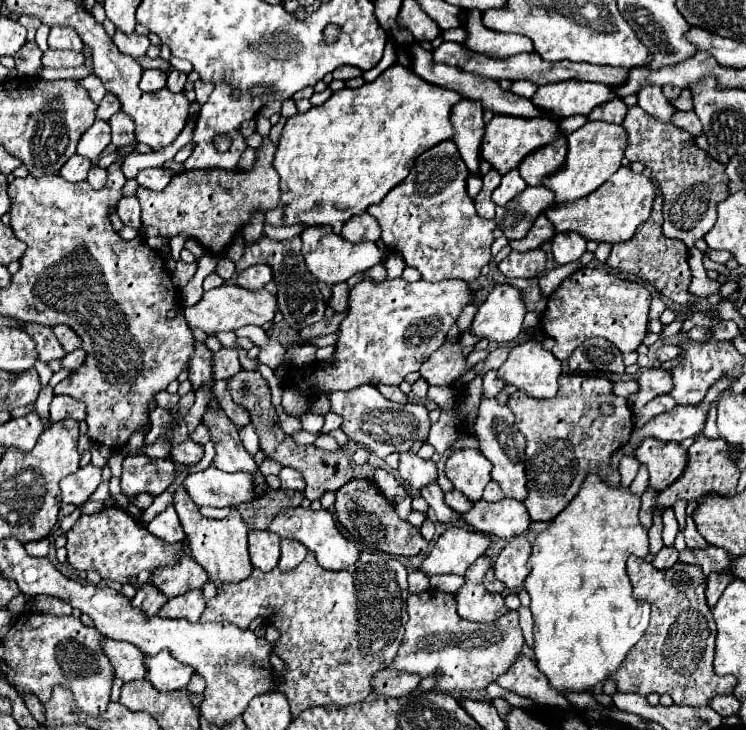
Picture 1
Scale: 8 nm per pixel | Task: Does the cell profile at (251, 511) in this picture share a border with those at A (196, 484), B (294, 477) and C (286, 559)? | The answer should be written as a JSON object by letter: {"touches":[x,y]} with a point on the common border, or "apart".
{"A":{"touches":[247,501]},"B":{"touches":[291,489]},"C":"apart"}

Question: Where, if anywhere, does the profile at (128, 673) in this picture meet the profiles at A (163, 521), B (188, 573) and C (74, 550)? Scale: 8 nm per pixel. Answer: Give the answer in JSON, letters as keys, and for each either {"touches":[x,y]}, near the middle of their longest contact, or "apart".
{"A":"apart","B":"apart","C":"apart"}

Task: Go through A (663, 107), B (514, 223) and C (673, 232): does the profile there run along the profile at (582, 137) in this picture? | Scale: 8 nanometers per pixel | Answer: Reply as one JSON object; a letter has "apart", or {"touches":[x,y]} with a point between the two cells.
{"A":"apart","B":{"touches":[549,191]},"C":{"touches":[626,138]}}

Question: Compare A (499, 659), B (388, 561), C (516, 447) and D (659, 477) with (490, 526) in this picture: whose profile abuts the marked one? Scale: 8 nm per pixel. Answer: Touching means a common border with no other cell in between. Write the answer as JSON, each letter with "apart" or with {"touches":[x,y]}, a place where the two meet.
{"A":"apart","B":"apart","C":{"touches":[514,498]},"D":"apart"}

